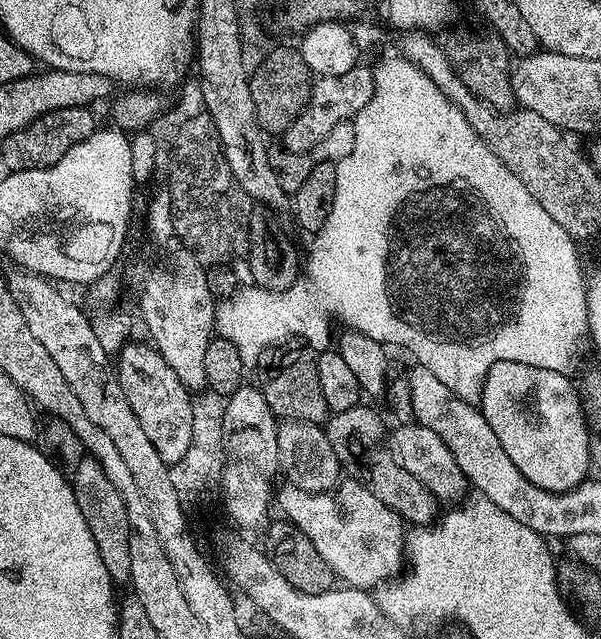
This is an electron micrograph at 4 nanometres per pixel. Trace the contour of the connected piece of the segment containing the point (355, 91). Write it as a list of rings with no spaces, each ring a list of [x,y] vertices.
[[[353,65],[351,69],[344,71],[344,75],[318,77],[311,84],[310,98],[304,111],[300,111],[300,115],[292,119],[292,127],[287,128],[285,142],[288,151],[310,153],[316,143],[320,143],[320,139],[324,139],[324,135],[328,135],[328,131],[336,127],[336,123],[353,121],[354,116],[365,107],[368,99],[372,99],[374,94],[374,70],[370,67],[365,69],[364,65]]]

